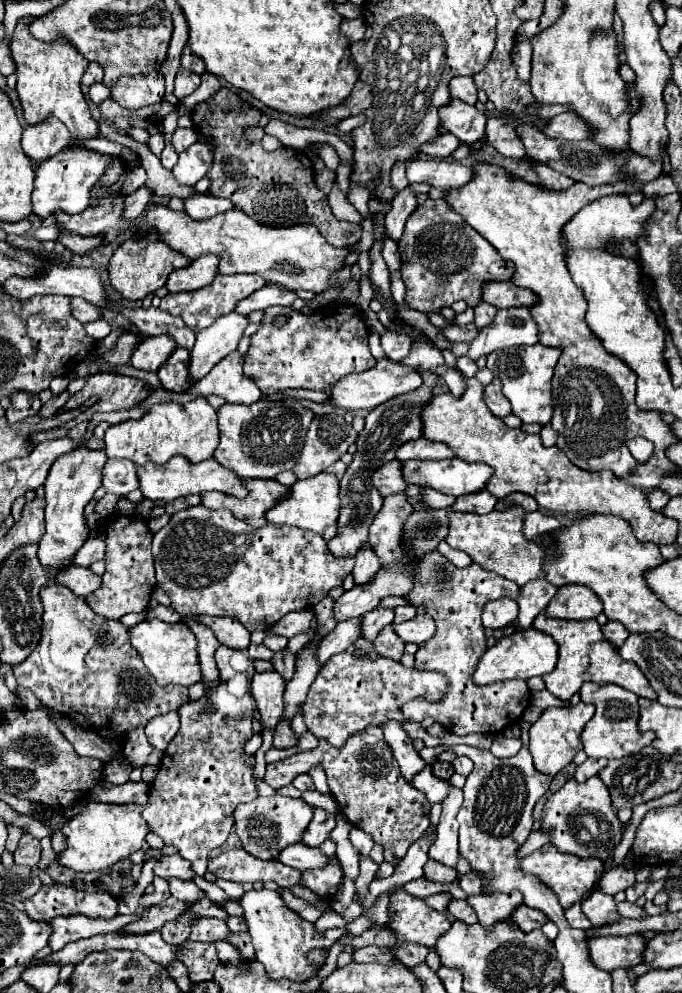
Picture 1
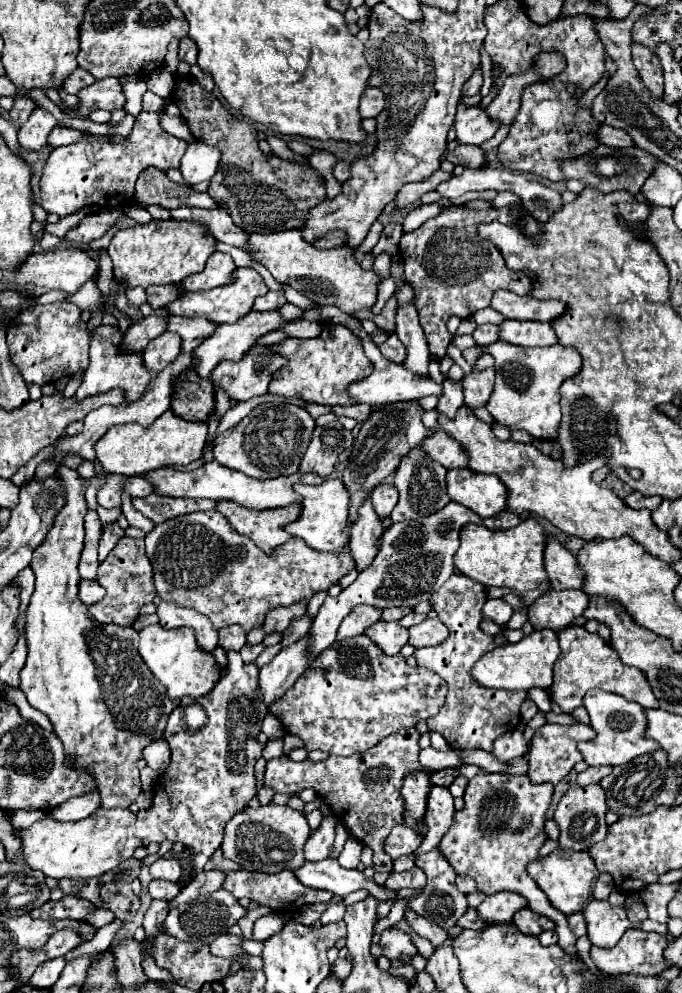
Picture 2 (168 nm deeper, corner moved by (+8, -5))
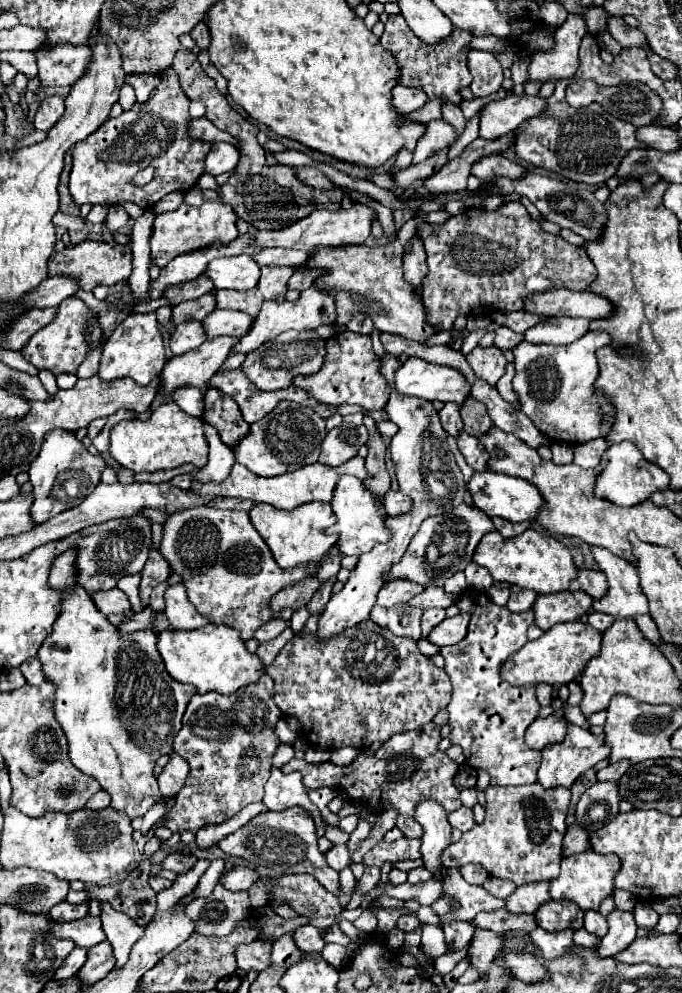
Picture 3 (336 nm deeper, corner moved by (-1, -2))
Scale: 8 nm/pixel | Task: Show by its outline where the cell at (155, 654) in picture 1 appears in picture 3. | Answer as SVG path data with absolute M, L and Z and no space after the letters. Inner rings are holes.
M209 623L201 629L193 631L179 631L179 629L165 629L157 635L157 649L163 657L167 673L179 681L193 685L197 693L219 691L219 693L233 693L243 685L257 681L263 671L263 665L257 655L251 655L243 639L237 631L227 629L225 625Z

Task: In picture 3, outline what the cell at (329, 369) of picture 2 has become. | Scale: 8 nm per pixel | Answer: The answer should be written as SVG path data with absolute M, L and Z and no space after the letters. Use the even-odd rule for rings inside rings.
M343 331L333 335L325 341L325 361L323 367L313 375L301 375L293 379L293 385L299 389L307 389L309 395L313 395L319 403L325 405L343 405L343 403L355 403L363 409L385 409L389 399L389 383L385 375L381 373L381 359L373 353L371 337Z

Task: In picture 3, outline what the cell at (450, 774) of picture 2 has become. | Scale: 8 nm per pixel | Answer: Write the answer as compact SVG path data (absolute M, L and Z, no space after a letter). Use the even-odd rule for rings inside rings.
M463 763L463 765L459 765L459 771L457 771L453 783L455 783L457 789L475 787L475 783L477 783L477 771L473 767L469 767L467 763Z

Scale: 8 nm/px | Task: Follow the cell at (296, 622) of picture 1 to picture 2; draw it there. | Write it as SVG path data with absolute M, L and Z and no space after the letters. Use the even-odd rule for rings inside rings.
M292 604L292 606L280 606L280 608L272 608L268 610L268 616L264 620L264 630L266 632L284 632L284 628L288 628L290 620L294 620L296 616L302 616L306 612L306 604Z

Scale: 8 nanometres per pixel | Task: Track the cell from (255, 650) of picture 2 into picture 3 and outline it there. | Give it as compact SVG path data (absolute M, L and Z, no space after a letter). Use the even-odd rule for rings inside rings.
M287 627L287 629L285 629L281 635L277 635L275 639L265 641L265 643L259 645L259 649L257 649L257 657L261 659L263 667L267 667L267 665L277 657L277 653L283 649L283 645L285 645L289 639L293 639L293 631Z

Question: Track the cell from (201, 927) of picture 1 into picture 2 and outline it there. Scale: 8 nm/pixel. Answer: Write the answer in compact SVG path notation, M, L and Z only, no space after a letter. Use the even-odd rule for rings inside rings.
M224 934L224 936L218 936L212 944L210 944L210 952L214 956L220 956L220 958L226 958L226 960L238 960L240 954L244 954L244 950L240 948L240 938L238 936L232 936L232 934Z

